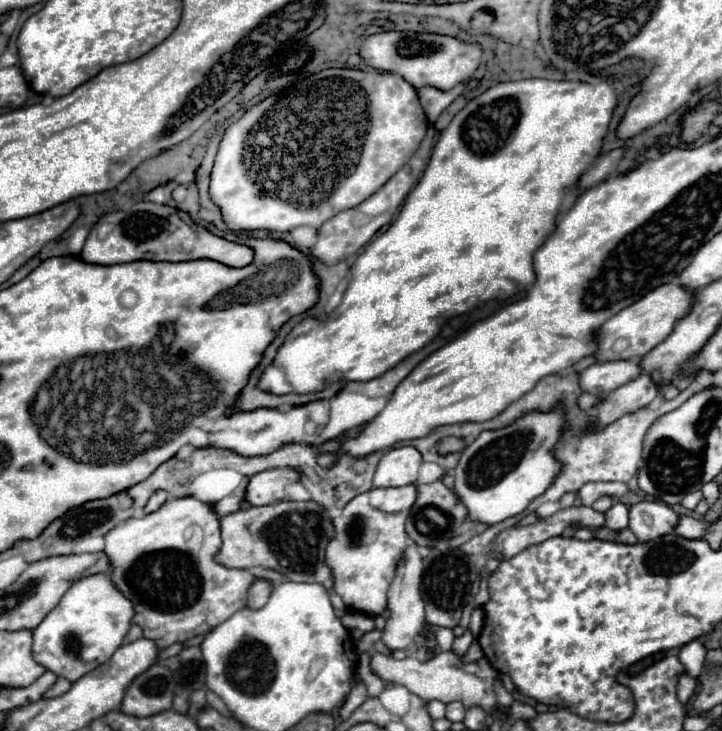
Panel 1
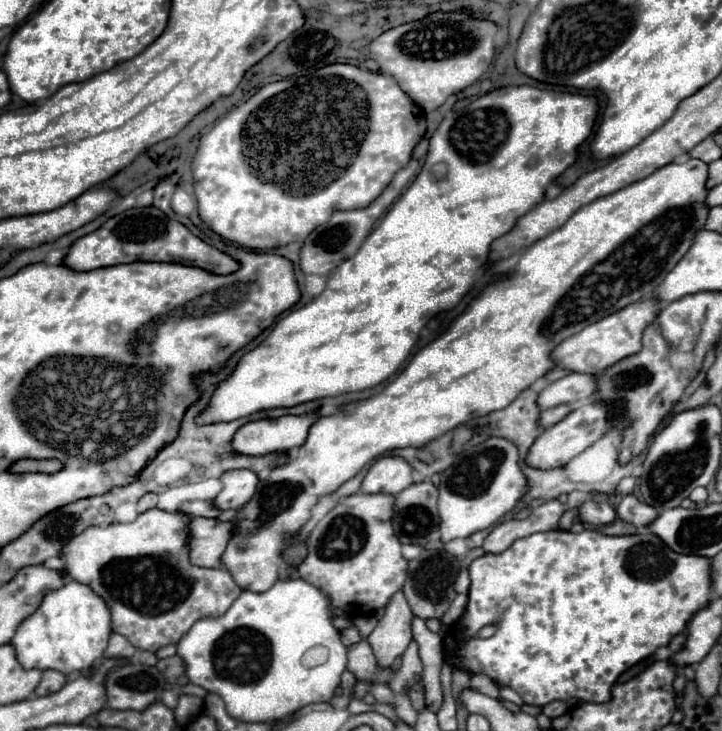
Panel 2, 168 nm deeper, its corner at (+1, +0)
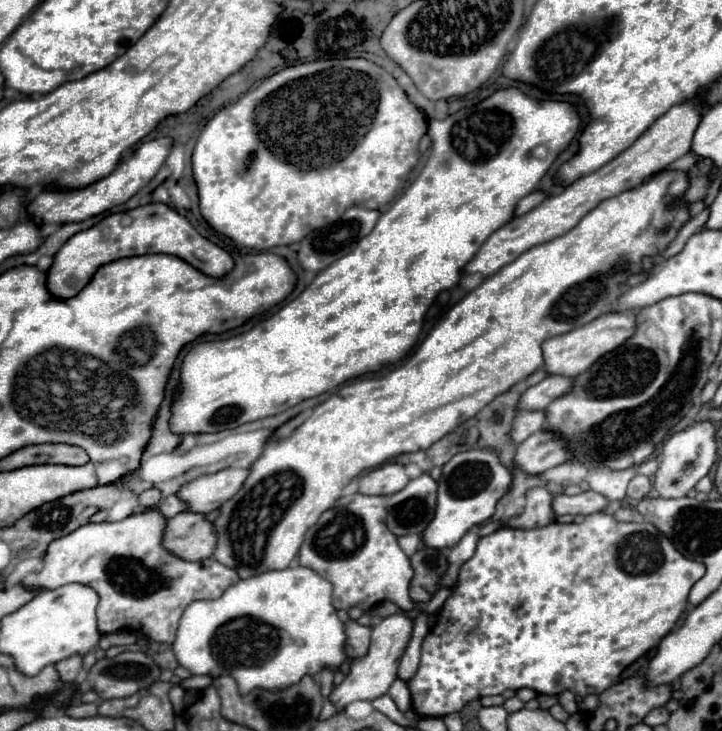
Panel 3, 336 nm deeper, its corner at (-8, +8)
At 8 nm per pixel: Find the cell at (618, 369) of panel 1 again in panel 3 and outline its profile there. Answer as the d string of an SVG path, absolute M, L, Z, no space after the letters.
M546 377L544 381L540 381L538 385L526 389L526 393L522 395L518 407L520 409L530 409L530 411L538 411L538 409L546 409L546 405L550 405L550 401L570 393L574 385L572 377Z

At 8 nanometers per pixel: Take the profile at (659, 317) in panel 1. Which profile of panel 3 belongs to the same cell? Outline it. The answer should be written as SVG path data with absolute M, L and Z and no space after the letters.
M636 311L600 315L598 319L566 333L566 335L546 339L542 343L544 367L550 375L576 377L578 373L590 369L590 365L594 365L594 361L598 361L598 357L602 357L602 353L610 353L610 349L618 349L618 345L622 345L622 341L628 341L634 333L636 333Z

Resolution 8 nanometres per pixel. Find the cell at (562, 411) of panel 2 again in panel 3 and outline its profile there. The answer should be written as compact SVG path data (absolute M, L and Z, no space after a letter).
M520 411L512 423L512 441L520 445L526 437L546 427L546 413L544 411Z

